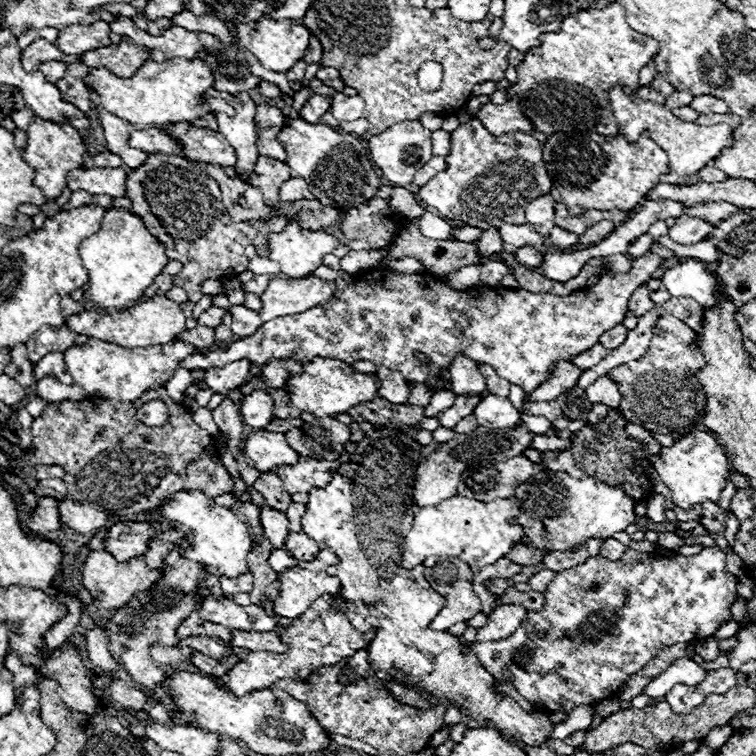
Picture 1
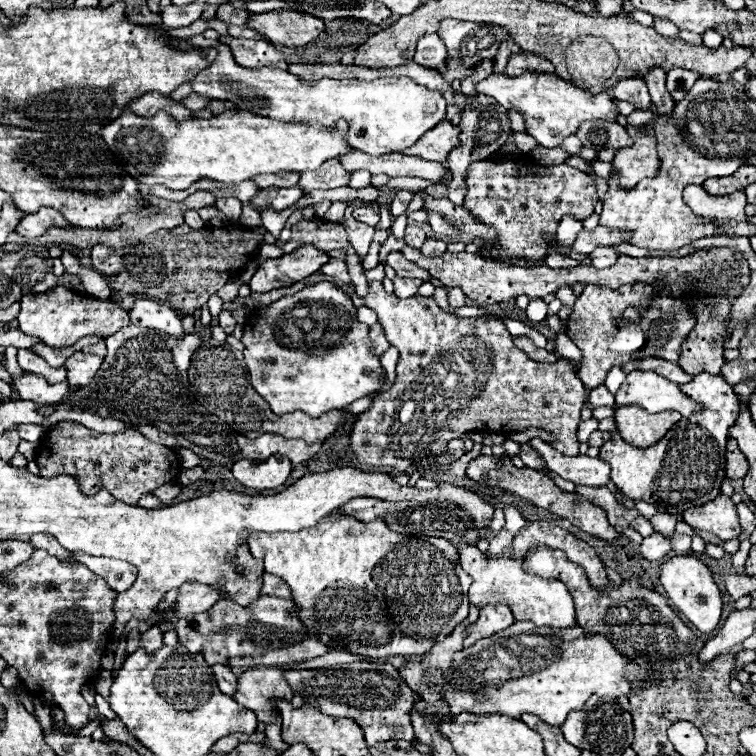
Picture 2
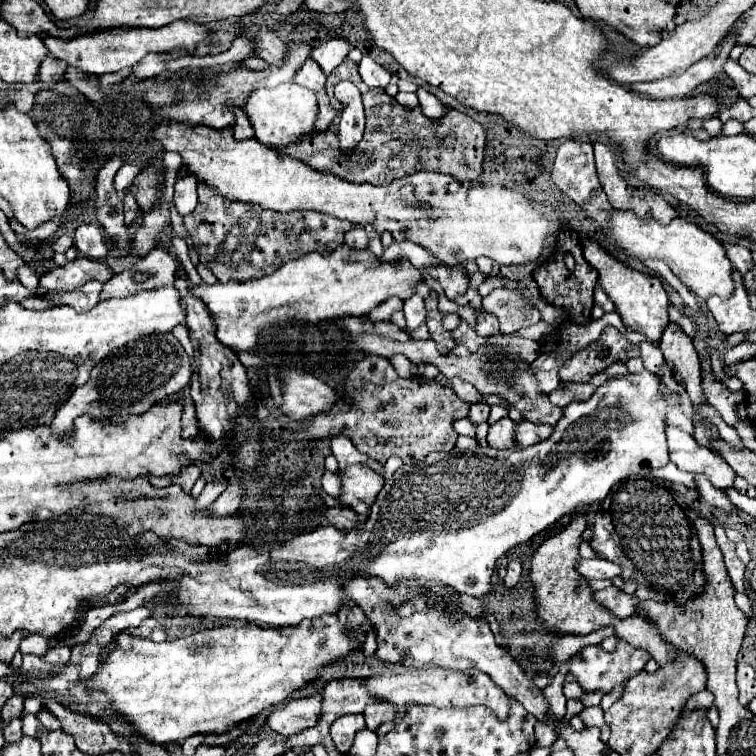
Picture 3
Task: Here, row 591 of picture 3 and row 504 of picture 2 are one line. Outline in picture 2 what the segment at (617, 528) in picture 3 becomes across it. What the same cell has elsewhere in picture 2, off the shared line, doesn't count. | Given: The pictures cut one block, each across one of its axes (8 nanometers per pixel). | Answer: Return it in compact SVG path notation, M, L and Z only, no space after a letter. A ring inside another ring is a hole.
M696 374L692 382L682 386L682 392L704 404L704 414L676 422L668 434L648 448L634 448L618 434L600 446L600 460L612 466L610 480L630 500L656 504L660 512L680 514L688 508L712 502L720 494L720 484L726 478L726 442L728 428L736 422L740 402L732 386L718 374Z

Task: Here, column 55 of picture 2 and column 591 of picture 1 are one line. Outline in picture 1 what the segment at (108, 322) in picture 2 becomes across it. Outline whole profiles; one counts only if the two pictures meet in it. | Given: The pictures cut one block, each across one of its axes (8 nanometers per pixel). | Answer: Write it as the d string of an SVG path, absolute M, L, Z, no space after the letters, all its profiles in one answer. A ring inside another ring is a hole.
M644 254L644 256L640 256L640 258L636 258L636 260L632 262L630 274L626 274L626 276L616 276L616 278L604 276L604 278L600 278L594 286L576 290L576 292L572 292L570 296L534 294L534 292L528 292L528 290L522 290L522 288L504 288L504 286L496 286L496 288L490 288L490 286L472 286L472 288L468 288L468 290L452 290L452 288L448 288L440 278L432 278L432 274L426 274L426 272L418 272L418 274L394 274L394 272L392 272L390 268L386 268L386 266L384 266L384 268L378 268L378 270L370 270L370 272L358 276L358 280L356 280L354 284L346 284L334 270L330 270L330 268L326 268L326 266L320 266L320 270L316 270L316 274L310 274L310 276L318 276L318 278L324 278L324 280L336 280L336 284L338 284L340 290L338 290L338 294L336 294L336 298L334 298L332 302L328 302L326 306L316 306L316 308L312 308L312 310L306 310L306 312L288 316L288 318L274 318L272 322L264 322L262 328L258 328L252 336L246 336L246 338L236 340L236 342L232 342L228 348L212 350L212 352L206 352L206 354L190 354L188 358L184 358L184 360L180 362L180 366L182 366L182 368L188 368L188 370L192 370L192 368L210 368L210 366L228 364L228 362L234 362L234 360L240 360L240 358L250 358L250 362L252 362L252 364L258 364L258 366L266 366L266 364L272 362L272 360L286 360L286 358L296 360L296 362L300 362L300 364L312 362L314 358L330 358L330 360L340 360L340 362L350 364L350 366L352 366L354 362L358 362L358 360L370 360L370 362L374 362L376 366L386 366L386 368L390 368L390 370L398 370L408 382L428 382L428 384L432 386L432 390L436 392L436 390L444 390L444 384L438 380L440 368L444 368L444 366L448 368L450 362L452 362L452 358L454 358L458 352L464 352L464 354L468 354L474 362L492 366L500 378L504 378L504 380L508 380L508 382L512 382L512 384L518 384L524 392L532 392L536 386L540 386L540 384L548 378L552 366L554 366L558 360L566 360L566 362L572 360L572 358L578 356L580 352L584 352L584 350L592 348L594 344L598 344L600 336L602 336L606 330L614 328L616 324L622 324L622 320L626 318L626 312L628 312L628 300L630 300L632 292L634 292L636 288L640 288L642 284L646 284L662 264L664 264L664 260L662 260L660 256L656 256L656 254L650 254L650 256ZM420 352L426 354L426 356L430 358L430 362L432 362L430 366L420 364L420 360L418 360L418 354L420 354Z

